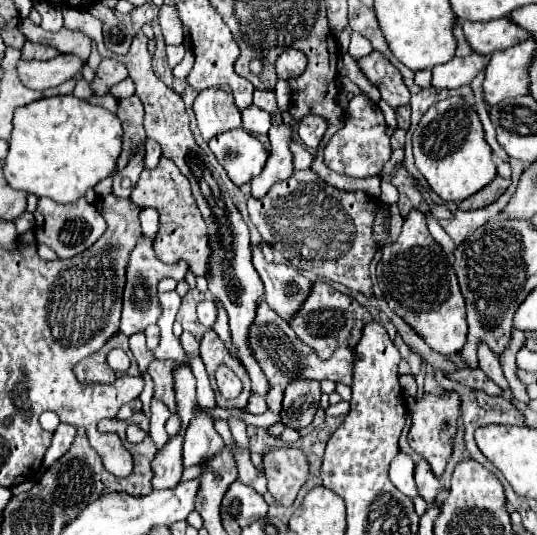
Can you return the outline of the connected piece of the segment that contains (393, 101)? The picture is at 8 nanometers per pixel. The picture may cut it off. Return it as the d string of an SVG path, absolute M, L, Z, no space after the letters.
M373 50L369 56L357 58L357 64L361 72L367 76L367 80L379 88L381 98L391 108L409 104L409 88L405 88L401 72L397 72L397 68L389 64L389 60L381 56L381 52Z

